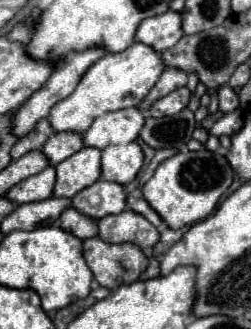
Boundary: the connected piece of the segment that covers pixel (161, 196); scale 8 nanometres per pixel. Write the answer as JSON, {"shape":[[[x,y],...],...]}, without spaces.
{"shape":[[[206,149],[196,153],[184,151],[158,165],[152,179],[142,187],[142,195],[170,229],[182,229],[206,219],[216,209],[220,197],[230,187],[232,177],[234,173],[220,153]]]}

